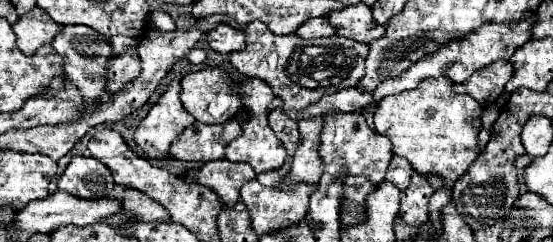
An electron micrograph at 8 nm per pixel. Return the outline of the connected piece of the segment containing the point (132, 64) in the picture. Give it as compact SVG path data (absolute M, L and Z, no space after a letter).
M120 55L112 57L106 65L106 77L108 77L108 93L118 93L126 83L134 81L140 73L140 59L136 55Z

